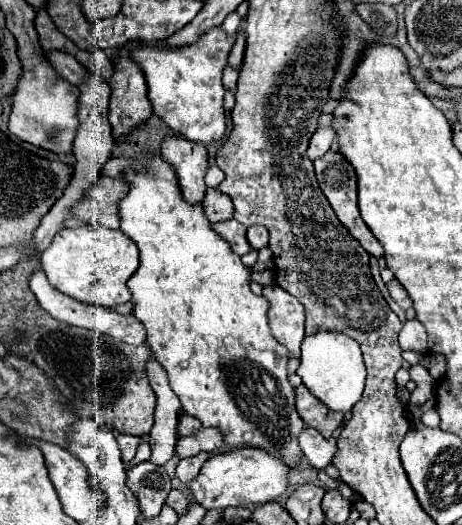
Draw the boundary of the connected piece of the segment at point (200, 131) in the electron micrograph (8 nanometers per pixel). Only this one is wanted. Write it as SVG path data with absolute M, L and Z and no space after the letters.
M221 27L207 31L193 45L169 49L147 45L133 53L133 59L141 65L147 87L149 101L155 113L173 129L185 135L189 141L209 145L221 141L227 131L227 115L223 109L223 83L221 73L227 65L227 55L233 47L235 35L225 35Z

